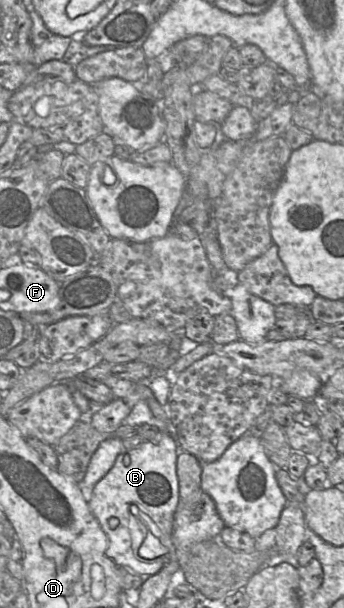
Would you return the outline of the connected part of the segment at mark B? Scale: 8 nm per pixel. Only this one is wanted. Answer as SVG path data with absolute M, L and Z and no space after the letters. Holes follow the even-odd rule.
M163 432L158 442L143 441L134 449L124 451L117 457L110 471L87 494L88 506L98 520L101 528L108 538L106 555L120 568L131 575L140 576L143 579L158 573L173 556L172 532L174 515L179 502L179 488L177 476L177 456L179 447L176 441L167 432ZM129 508L140 521L147 520L147 529L158 537L161 543L169 549L169 553L155 558L151 562L143 562L135 557L131 547L129 532Z

